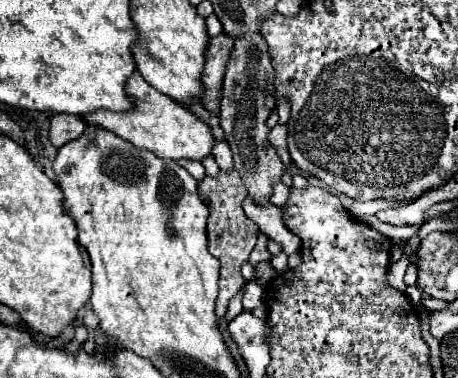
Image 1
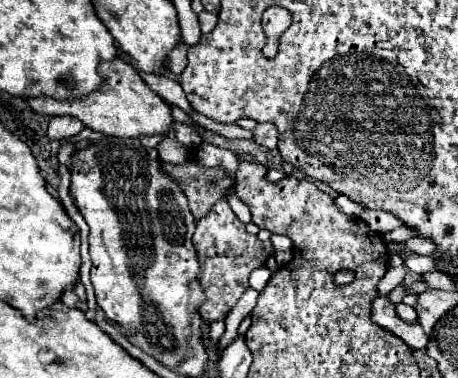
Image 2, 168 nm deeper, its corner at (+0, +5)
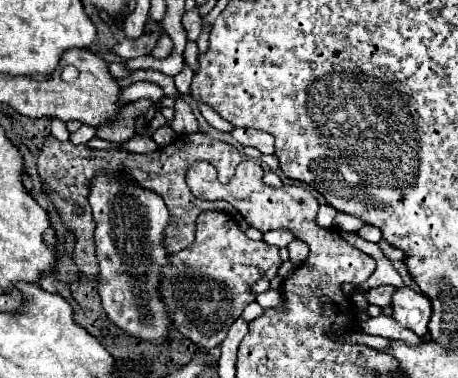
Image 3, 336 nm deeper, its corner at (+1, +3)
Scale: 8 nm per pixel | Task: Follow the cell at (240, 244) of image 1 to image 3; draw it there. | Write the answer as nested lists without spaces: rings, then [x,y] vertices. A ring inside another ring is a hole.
[[[204,212],[196,220],[194,246],[180,250],[176,254],[170,254],[170,264],[166,264],[166,268],[162,268],[160,272],[158,292],[166,306],[170,322],[196,346],[210,350],[210,348],[220,346],[232,322],[240,318],[240,314],[250,302],[256,300],[256,294],[262,294],[270,288],[270,280],[278,274],[280,264],[282,260],[278,256],[276,246],[270,246],[262,240],[260,242],[250,240],[228,214]]]

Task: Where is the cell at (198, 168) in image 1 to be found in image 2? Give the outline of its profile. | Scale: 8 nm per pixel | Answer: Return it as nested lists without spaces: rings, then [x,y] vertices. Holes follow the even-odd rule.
[[[169,134],[167,138],[163,138],[157,146],[159,154],[161,154],[161,160],[163,162],[169,162],[169,164],[181,164],[185,162],[185,158],[189,156],[189,148],[183,146],[181,142],[175,140],[173,134]]]

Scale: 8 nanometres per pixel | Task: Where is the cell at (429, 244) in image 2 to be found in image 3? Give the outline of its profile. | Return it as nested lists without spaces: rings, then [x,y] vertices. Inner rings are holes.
[[[380,240],[378,246],[380,246],[380,250],[384,252],[386,258],[390,258],[390,260],[404,260],[404,252],[398,250],[398,248],[394,248],[394,246],[390,246],[386,240]]]

